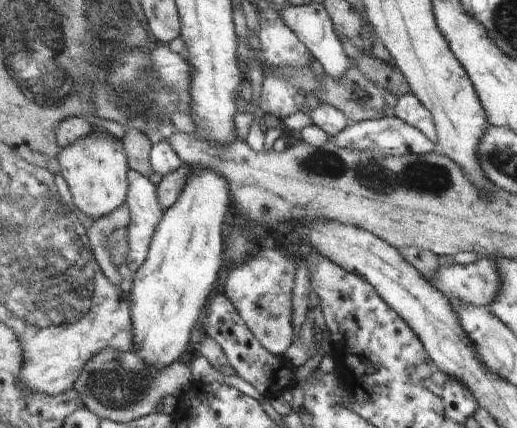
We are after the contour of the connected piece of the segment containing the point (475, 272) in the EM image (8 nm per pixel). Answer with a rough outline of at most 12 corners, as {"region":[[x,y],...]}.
{"region":[[493,258],[450,266],[430,284],[446,299],[486,307],[500,278]]}

